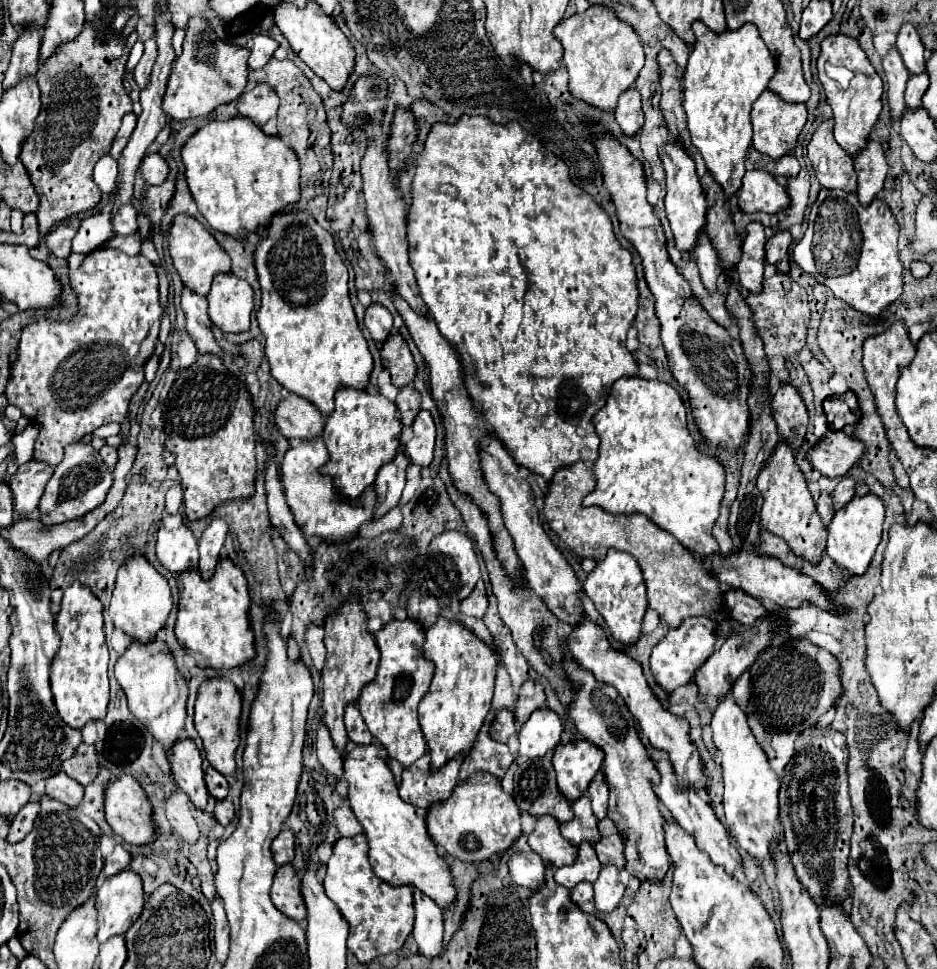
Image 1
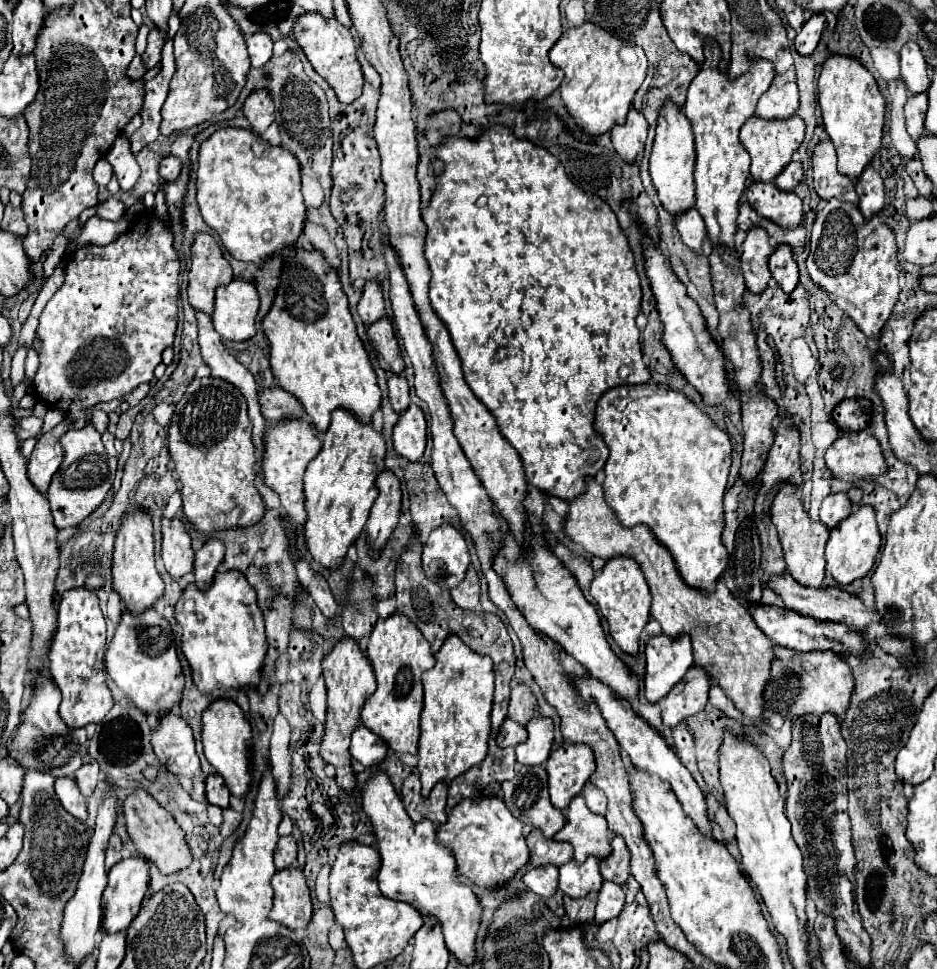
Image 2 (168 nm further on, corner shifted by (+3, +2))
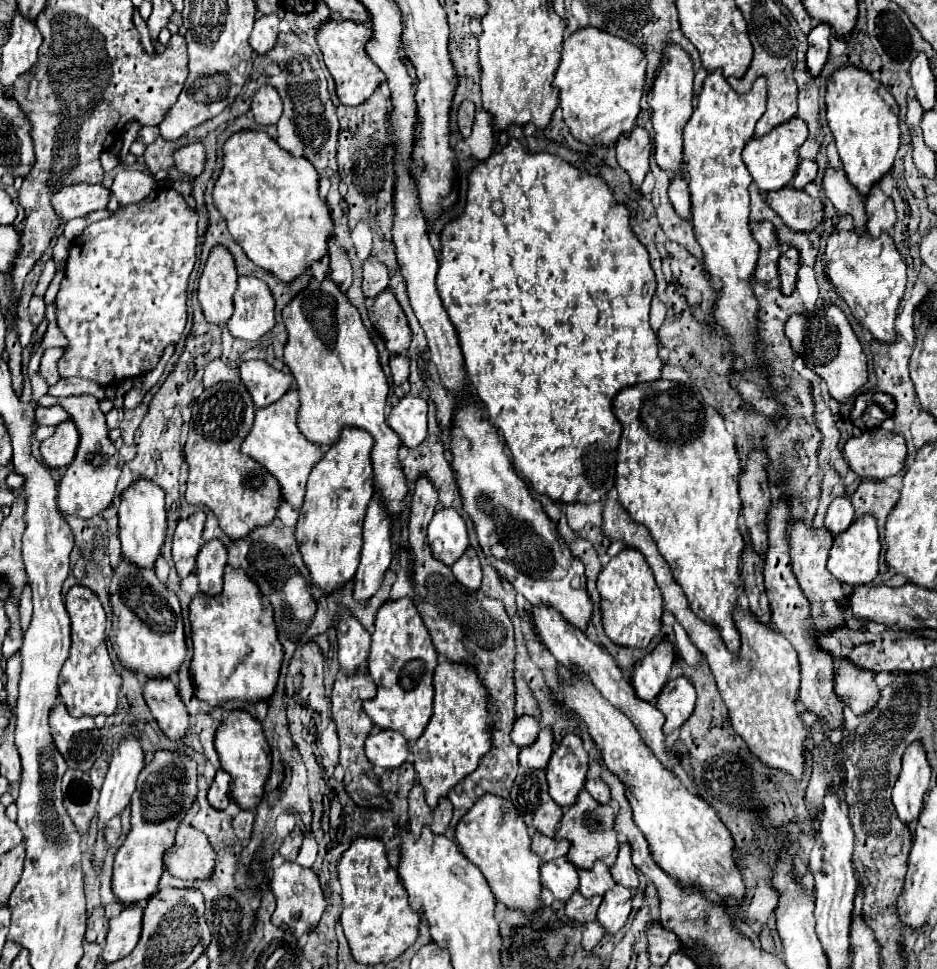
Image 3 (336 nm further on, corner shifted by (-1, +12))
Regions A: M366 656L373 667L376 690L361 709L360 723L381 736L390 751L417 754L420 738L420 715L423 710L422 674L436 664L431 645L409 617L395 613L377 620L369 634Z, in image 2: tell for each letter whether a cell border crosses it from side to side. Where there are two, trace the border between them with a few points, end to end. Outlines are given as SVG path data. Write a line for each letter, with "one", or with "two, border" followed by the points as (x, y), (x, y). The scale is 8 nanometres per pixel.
A: one

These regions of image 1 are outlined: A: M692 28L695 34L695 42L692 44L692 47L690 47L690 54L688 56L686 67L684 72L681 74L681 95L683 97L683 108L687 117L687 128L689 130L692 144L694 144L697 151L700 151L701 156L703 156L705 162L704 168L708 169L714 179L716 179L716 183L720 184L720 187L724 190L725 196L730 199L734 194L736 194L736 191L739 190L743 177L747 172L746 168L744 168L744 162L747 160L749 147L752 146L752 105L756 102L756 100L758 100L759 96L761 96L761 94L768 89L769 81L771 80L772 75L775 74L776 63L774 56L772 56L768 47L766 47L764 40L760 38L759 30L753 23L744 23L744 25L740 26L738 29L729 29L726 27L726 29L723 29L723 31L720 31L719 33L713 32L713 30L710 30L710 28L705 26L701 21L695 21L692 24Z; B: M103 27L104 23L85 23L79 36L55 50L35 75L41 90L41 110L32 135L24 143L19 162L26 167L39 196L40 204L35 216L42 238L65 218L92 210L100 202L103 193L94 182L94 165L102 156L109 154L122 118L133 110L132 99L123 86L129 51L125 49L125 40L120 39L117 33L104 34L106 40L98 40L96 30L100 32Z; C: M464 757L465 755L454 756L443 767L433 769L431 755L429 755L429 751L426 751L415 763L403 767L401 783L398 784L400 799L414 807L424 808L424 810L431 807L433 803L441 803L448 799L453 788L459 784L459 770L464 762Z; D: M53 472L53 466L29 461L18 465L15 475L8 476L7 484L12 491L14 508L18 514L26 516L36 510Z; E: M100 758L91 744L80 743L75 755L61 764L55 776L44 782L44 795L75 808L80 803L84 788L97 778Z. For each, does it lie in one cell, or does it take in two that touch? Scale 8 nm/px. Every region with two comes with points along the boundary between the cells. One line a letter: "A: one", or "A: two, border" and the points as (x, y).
A: one
B: one
C: one
D: one
E: two, border (60, 769), (73, 778), (85, 786)

